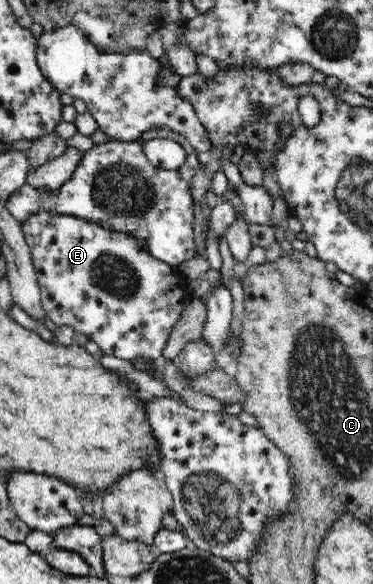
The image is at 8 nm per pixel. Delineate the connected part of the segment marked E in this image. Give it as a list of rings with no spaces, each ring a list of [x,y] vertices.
[[[41,209],[32,212],[21,225],[27,245],[31,248],[41,304],[47,318],[56,326],[70,326],[75,332],[85,334],[88,340],[94,341],[100,347],[102,356],[116,356],[130,362],[138,357],[148,359],[154,365],[152,372],[148,374],[179,393],[180,399],[183,399],[180,400],[182,404],[202,412],[221,412],[224,403],[190,388],[178,367],[162,356],[176,320],[183,315],[184,308],[192,297],[189,282],[176,265],[156,259],[130,233],[106,228],[96,221],[84,219],[84,216],[64,215],[64,212]]]

